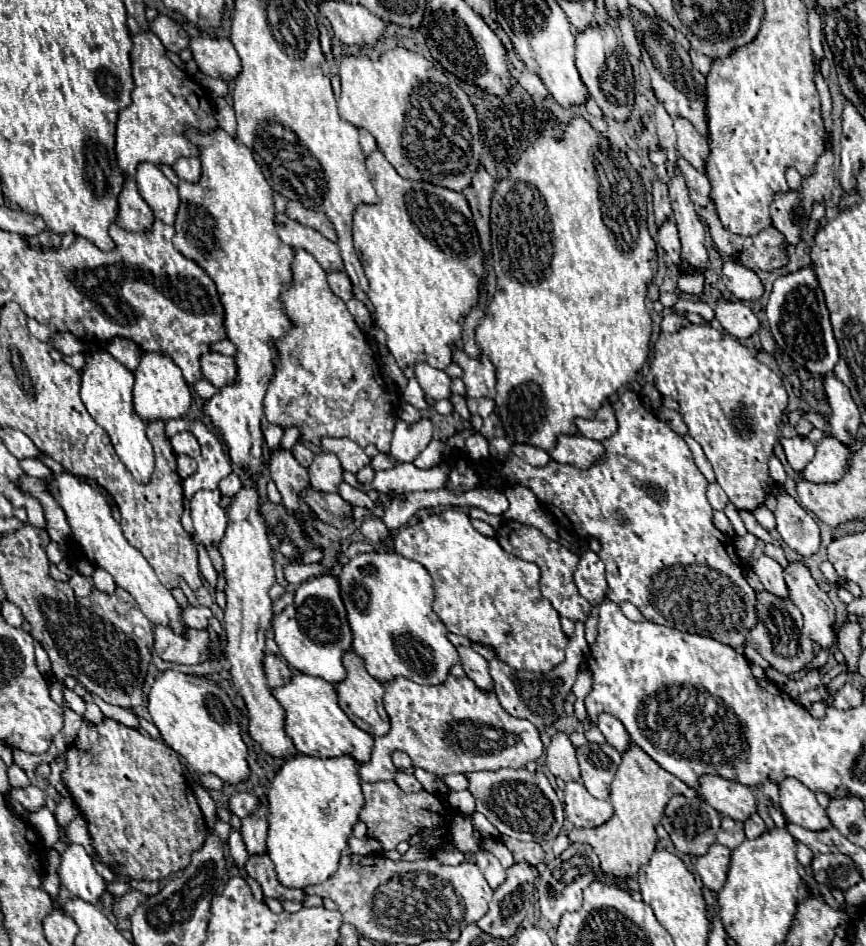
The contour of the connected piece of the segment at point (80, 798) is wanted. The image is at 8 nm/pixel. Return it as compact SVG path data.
M104 718L100 726L84 722L66 756L68 764L62 774L64 784L88 822L88 830L98 854L96 858L102 864L116 866L118 874L154 882L160 882L162 878L188 866L190 854L202 848L208 830L194 792L182 774L180 758L176 754L174 762L174 750L168 744L154 740L148 734L144 736L140 730L128 728L116 720Z

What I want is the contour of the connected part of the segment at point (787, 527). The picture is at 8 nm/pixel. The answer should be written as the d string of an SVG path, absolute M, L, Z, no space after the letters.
M776 486L772 492L778 500L776 506L776 530L782 540L798 552L802 558L810 558L820 548L820 530L812 516L784 490L784 486Z

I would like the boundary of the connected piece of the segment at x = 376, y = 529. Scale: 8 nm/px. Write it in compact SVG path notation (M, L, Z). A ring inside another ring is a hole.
M364 518L362 524L360 524L360 532L364 534L366 540L378 544L378 542L384 542L388 538L388 528L384 526L384 522L380 518Z

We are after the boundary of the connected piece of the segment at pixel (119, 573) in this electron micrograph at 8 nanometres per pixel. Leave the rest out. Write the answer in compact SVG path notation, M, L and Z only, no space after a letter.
M56 474L56 478L52 478L50 482L56 486L56 492L58 492L56 502L62 506L62 510L68 518L68 524L72 528L72 536L82 546L86 558L94 566L110 572L114 576L114 582L134 596L140 610L154 626L168 626L176 634L184 634L186 626L182 622L182 610L180 610L178 602L174 600L172 592L156 578L156 574L154 574L152 566L146 562L146 558L134 546L128 544L128 540L122 534L120 524L112 518L106 496L100 490L92 488L90 484L78 480L72 474Z

